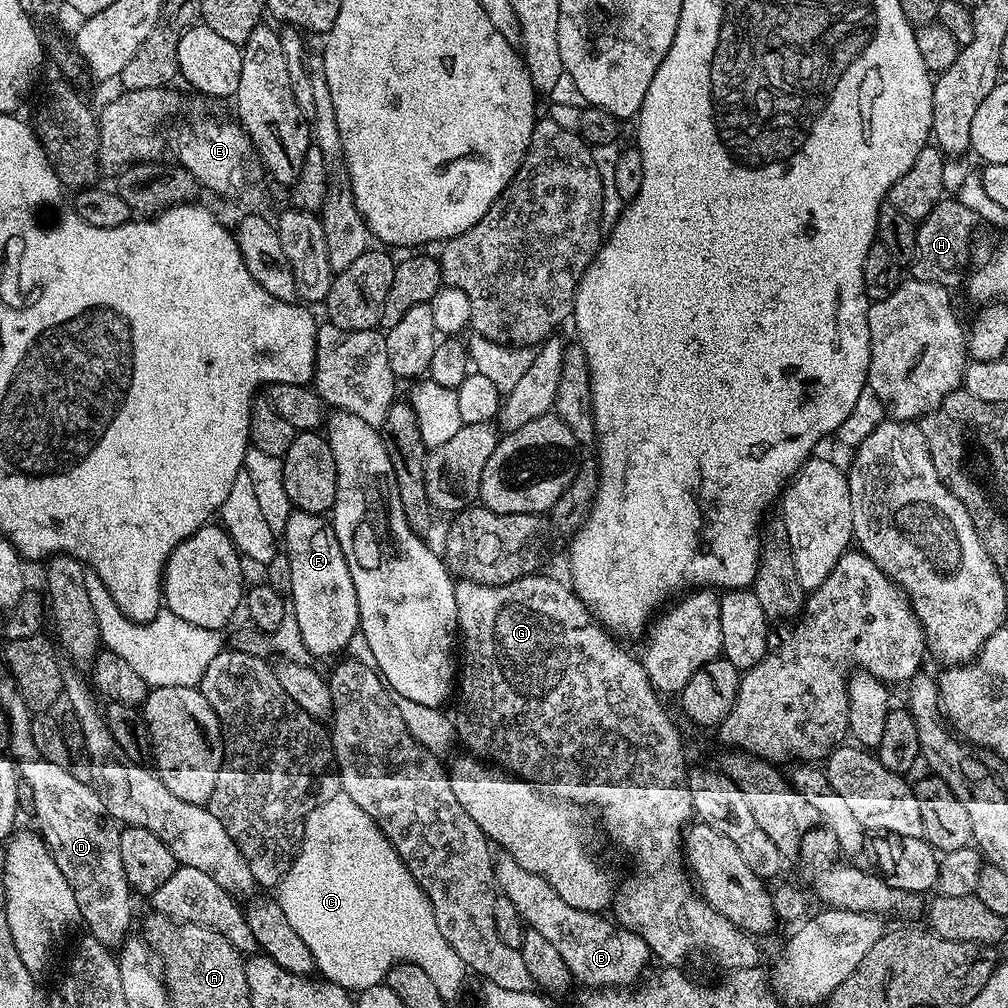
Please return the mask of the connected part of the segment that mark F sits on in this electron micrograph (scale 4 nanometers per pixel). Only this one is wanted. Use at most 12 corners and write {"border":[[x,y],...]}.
{"border":[[291,511],[290,606],[305,651],[347,649],[358,600],[331,523]]}

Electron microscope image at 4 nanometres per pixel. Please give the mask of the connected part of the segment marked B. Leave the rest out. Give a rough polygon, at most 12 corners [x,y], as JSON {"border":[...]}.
{"border":[[514,858],[494,884],[558,949],[577,985],[626,988],[645,975],[642,936],[574,910]]}

